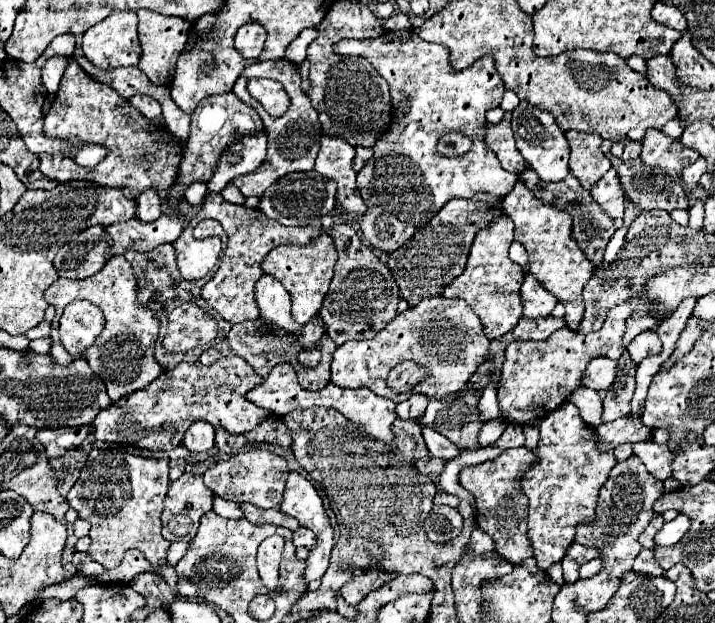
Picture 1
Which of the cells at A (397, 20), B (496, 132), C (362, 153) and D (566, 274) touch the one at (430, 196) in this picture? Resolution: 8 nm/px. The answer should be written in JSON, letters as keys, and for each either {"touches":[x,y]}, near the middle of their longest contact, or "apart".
{"A":{"touches":[397,29]},"B":{"touches":[496,154]},"C":{"touches":[367,161]},"D":{"touches":[511,189]}}

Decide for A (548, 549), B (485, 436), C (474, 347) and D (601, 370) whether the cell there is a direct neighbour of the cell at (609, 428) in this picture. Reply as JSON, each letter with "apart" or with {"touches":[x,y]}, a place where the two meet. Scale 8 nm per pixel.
{"A":{"touches":[598,443]},"B":"apart","C":"apart","D":"apart"}

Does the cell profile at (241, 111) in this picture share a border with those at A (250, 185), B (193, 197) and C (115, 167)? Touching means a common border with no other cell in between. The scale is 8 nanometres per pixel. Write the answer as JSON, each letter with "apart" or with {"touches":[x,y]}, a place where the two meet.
{"A":{"touches":[250,107]},"B":{"touches":[193,181]},"C":{"touches":[177,171]}}

